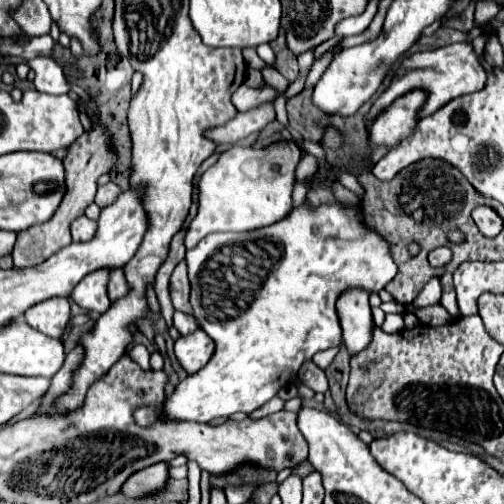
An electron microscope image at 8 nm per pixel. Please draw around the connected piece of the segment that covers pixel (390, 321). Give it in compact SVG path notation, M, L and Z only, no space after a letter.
M386 315L386 321L382 323L384 333L398 333L404 329L404 315Z

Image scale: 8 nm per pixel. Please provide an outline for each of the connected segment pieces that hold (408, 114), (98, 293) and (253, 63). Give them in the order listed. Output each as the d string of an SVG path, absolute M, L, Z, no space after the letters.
M410 91L408 95L400 97L396 103L392 103L390 109L382 111L378 119L370 127L370 141L376 145L388 145L398 147L400 141L404 141L416 127L418 117L416 111L424 103L422 91Z
M94 271L92 275L86 275L70 293L70 299L86 309L86 311L96 311L104 313L110 307L110 299L106 293L104 283L108 281L108 271Z
M244 48L242 49L242 55L246 65L251 68L257 68L260 70L264 66L267 66L267 64L258 57L256 48Z

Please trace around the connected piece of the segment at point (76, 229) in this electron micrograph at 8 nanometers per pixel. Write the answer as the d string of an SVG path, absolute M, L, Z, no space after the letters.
M86 215L76 217L76 219L70 223L70 233L72 233L72 239L74 239L74 241L92 239L92 235L96 235L96 221L88 219Z

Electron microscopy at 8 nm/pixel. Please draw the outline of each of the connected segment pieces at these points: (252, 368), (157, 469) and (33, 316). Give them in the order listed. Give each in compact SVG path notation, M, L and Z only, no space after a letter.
M334 203L334 205L326 205L326 207L318 207L318 209L302 205L302 207L294 209L288 217L284 217L282 221L278 221L270 227L264 227L264 229L256 229L254 233L212 233L212 235L206 235L194 249L186 251L186 263L188 263L188 275L190 275L190 285L192 285L190 305L194 309L196 319L200 321L200 327L216 343L216 349L214 349L214 355L210 357L210 361L200 371L196 371L194 375L188 375L186 379L182 379L176 385L174 393L166 395L166 399L160 405L144 405L144 407L134 409L134 421L140 427L150 427L156 421L210 423L214 419L228 419L230 415L240 413L240 411L250 415L254 409L258 409L266 401L270 401L278 393L280 387L286 387L290 375L296 373L306 359L312 359L312 355L318 353L318 351L340 345L342 331L340 331L340 323L338 323L338 315L336 315L336 299L340 297L340 291L346 291L348 287L364 287L370 293L378 293L396 275L396 263L390 257L388 243L384 239L380 239L380 235L376 235L374 231L366 229L366 225L362 221L358 221L354 207L346 207L342 203Z
M156 463L152 467L146 467L144 471L138 471L136 475L132 475L124 487L122 487L122 493L126 497L132 497L132 499L140 499L148 493L154 493L154 491L160 491L168 481L168 467L164 463Z
M68 297L46 299L44 303L36 303L36 307L24 313L24 319L36 331L60 339L66 323L70 321L70 301Z

